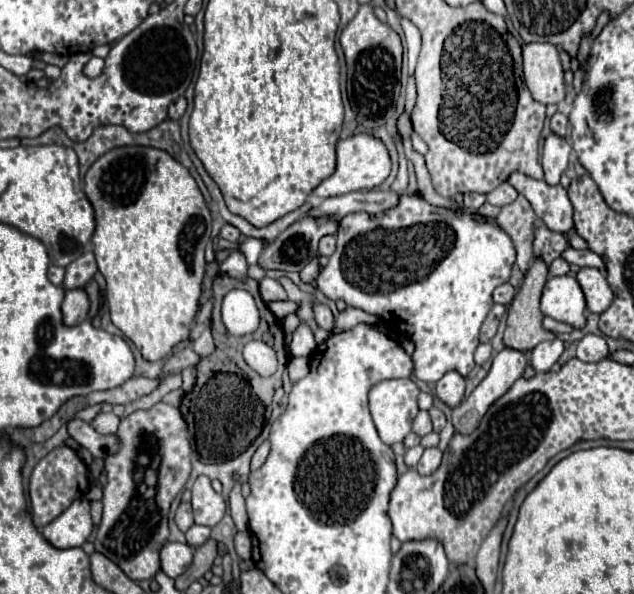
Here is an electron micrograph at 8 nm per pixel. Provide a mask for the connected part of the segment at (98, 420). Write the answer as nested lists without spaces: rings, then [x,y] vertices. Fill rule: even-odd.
[[[99,413],[93,421],[91,427],[99,433],[117,433],[121,419],[115,413]]]

